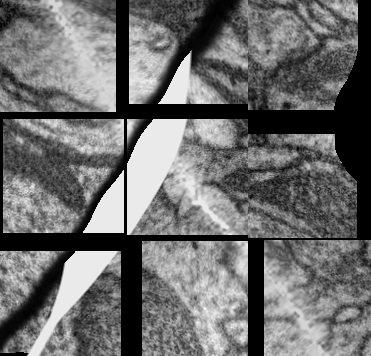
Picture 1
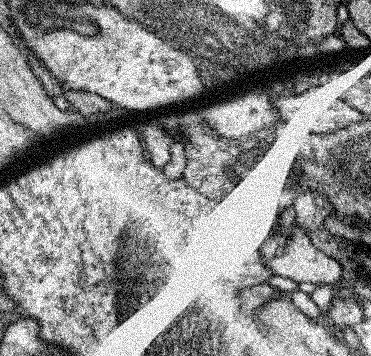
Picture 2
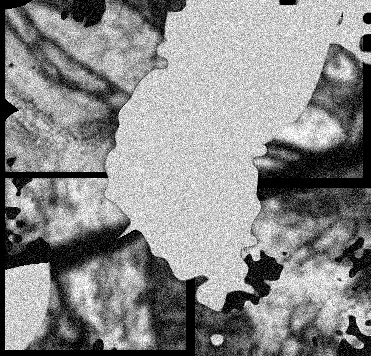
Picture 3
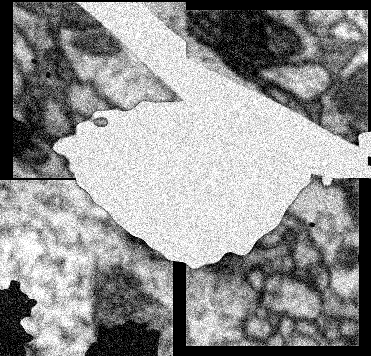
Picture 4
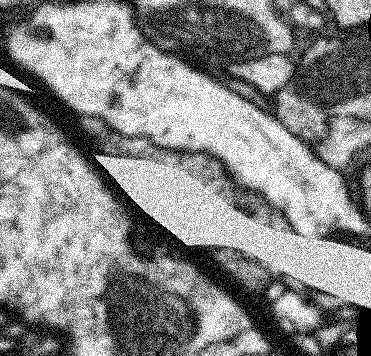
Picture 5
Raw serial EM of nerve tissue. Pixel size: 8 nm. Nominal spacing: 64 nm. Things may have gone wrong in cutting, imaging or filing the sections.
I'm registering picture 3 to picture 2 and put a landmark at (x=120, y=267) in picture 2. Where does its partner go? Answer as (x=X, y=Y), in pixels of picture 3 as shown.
(x=156, y=286)

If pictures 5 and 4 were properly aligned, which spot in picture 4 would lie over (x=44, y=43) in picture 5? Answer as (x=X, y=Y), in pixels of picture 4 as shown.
(x=107, y=54)

